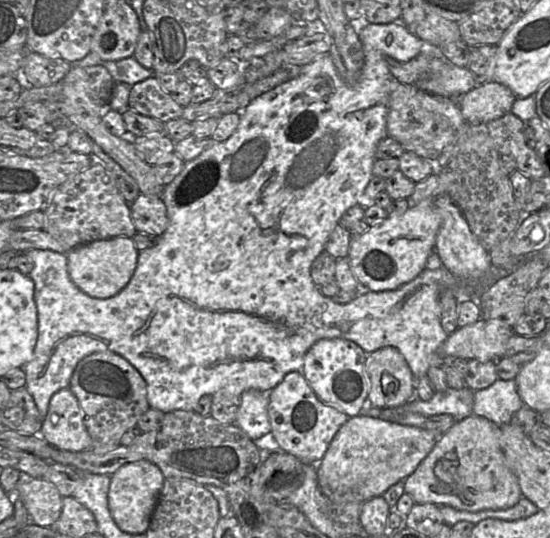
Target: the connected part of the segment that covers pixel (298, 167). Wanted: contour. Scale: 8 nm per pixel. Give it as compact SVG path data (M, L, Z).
M400 21L388 23L388 24L366 24L366 25L363 25L359 29L358 35L363 45L364 66L362 68L360 77L354 84L348 84L340 76L334 64L332 56L329 52L320 54L311 63L301 66L300 74L297 77L276 86L272 90L265 92L261 94L260 96L256 97L254 100L252 100L250 104L243 110L243 112L241 112L238 127L235 130L235 132L227 140L223 142L217 142L212 139L209 139L207 147L198 157L196 157L195 159L191 161L184 163L182 171L175 177L175 179L171 183L169 183L166 186L163 186L163 190L161 193L161 199L163 200L166 206L166 209L167 209L167 213L168 213L168 227L166 231L159 237L157 244L155 246L149 249L145 249L143 251L139 251L138 263L137 263L137 267L135 269L133 276L130 282L127 284L127 286L123 290L121 290L117 295L110 297L110 298L96 298L96 297L91 297L85 294L84 292L82 292L73 283L73 281L71 280L69 276L69 273L67 270L67 255L64 253L58 253L58 252L51 251L51 250L40 250L40 249L32 249L26 252L27 256L32 259L33 264L34 264L34 267L31 273L29 274L29 276L33 280L34 285L35 285L34 298L35 298L37 314L38 314L38 337L37 337L37 342L36 342L33 356L30 359L30 361L24 366L24 372L26 374L26 385L25 386L26 386L27 391L33 397L35 404L39 410L39 413L42 417L42 420L47 415L51 397L57 391L69 387L71 376L78 362L85 356L95 353L95 352L100 352L100 351L115 352L123 356L124 358L126 358L129 362L131 362L139 370L144 380L146 381L147 400L148 400L150 408L162 411L163 413L168 413L168 412L176 411L176 410L194 412L195 407L198 403L198 400L203 395L212 396L214 393L218 391L226 391L227 393L235 397L238 403L239 403L239 398L241 394L248 389L271 391L275 386L277 386L284 379L287 373L291 371L301 371L303 367L304 356L306 352L311 348L311 346L315 342L323 338L343 338L343 339L352 340L353 342L358 344L368 354L380 348L386 347L386 346L395 347L400 351L400 353L404 356L405 360L407 361L415 377L415 382L416 382L416 378L419 378L427 374L427 371L430 366L441 367L445 362L449 361L443 355L441 355L441 347L443 343L446 341L446 339L449 337L449 334L445 332L444 328L441 325L441 307L438 301L439 292L441 291L441 289L449 288L454 292L457 299L461 303L462 301L475 299L473 297L475 295L475 288L480 287L480 285L469 284L465 281L462 281L458 279L455 275L453 275L451 272L449 272L447 269L445 269L444 267L440 267L435 270L430 270L430 269L425 268L415 279L413 279L411 282L400 287L397 290L384 291L384 292L372 292L372 291L368 291L362 288L362 290L360 290L360 292L357 293L356 297L351 302L346 303L346 304L337 304L331 298L326 297L321 293L319 287L313 282L312 277L311 277L311 265L314 259L323 250L325 250L325 245L327 243L327 240L331 232L335 228L335 226L338 224L339 219L342 216L342 214L349 208L355 205L361 204L363 203L363 201L365 201L364 192L365 192L365 189L368 183L373 177L372 169L376 161L375 152L376 152L377 145L381 139L388 136L386 121L387 121L387 114L389 110L389 99L390 99L390 94L394 89L394 84L396 84L397 81L389 70L389 67L387 64L387 57L391 57L401 63L406 63L410 61L412 58L414 58L415 56L417 56L420 52L423 52L423 45L425 44L423 40L419 39L417 36L409 32L405 24Z

